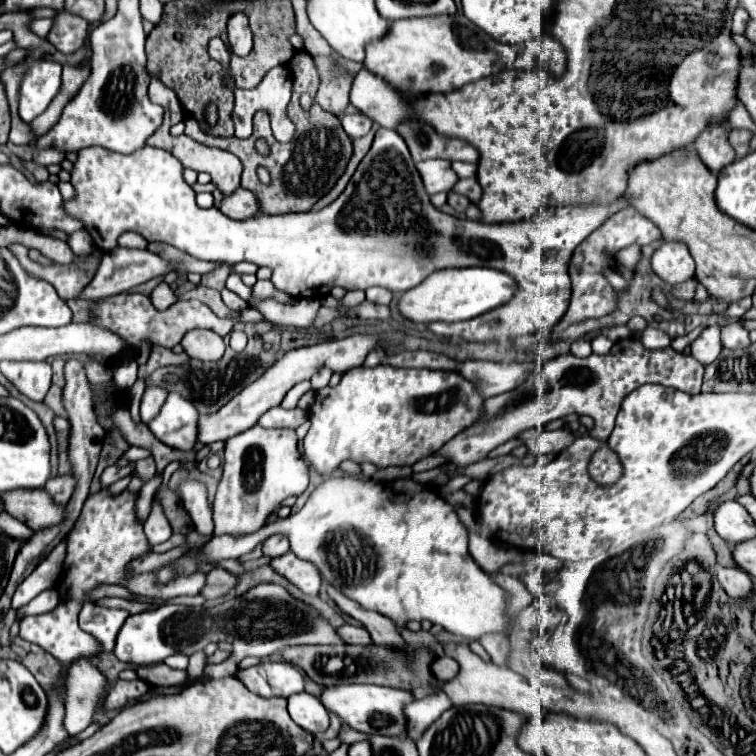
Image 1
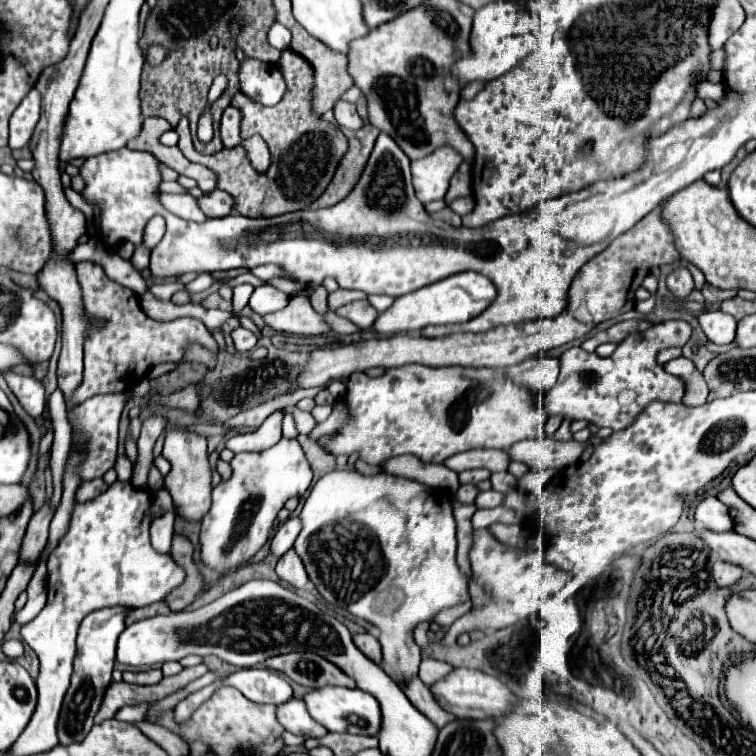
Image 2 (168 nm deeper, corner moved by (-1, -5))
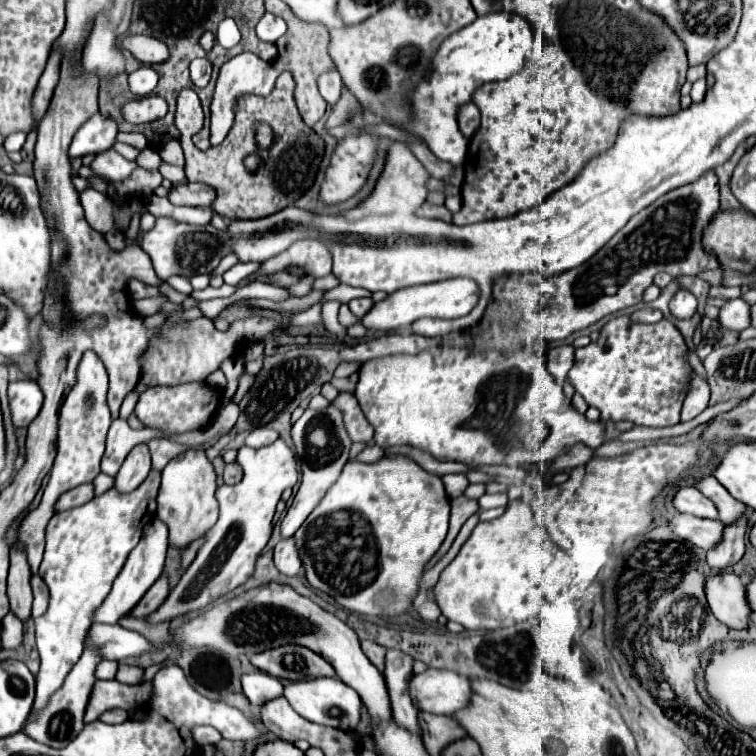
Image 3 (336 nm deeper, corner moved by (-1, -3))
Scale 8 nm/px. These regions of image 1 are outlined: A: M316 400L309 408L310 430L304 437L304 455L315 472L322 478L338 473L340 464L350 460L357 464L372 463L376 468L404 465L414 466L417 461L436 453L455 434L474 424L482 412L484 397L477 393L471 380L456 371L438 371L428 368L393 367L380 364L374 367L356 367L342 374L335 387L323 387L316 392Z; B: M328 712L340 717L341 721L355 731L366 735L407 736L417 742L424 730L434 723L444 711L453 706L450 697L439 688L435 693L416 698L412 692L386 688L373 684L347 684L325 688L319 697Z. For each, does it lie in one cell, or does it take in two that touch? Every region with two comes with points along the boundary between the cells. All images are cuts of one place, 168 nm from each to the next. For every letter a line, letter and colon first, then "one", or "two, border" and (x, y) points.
A: one
B: two, border (417, 700), (411, 702), (404, 710), (409, 726), (407, 735)

